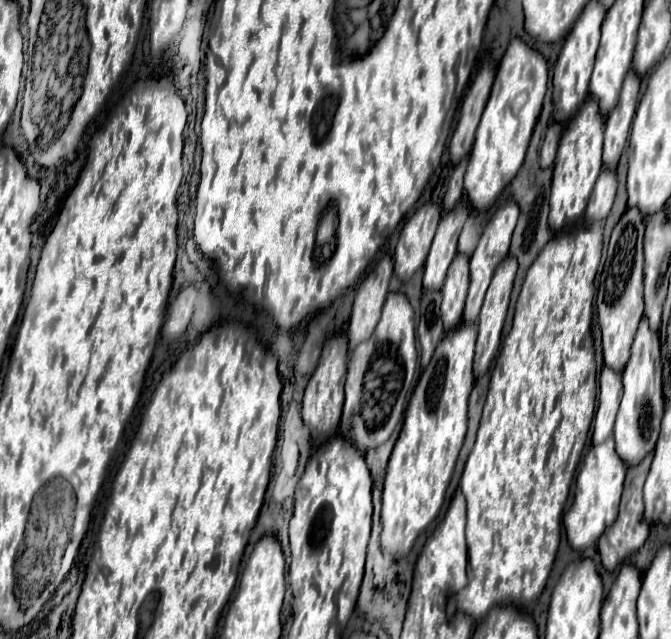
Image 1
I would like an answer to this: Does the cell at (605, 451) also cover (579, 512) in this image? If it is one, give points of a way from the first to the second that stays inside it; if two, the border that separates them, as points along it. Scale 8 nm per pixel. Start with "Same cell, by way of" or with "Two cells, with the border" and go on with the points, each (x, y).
Same cell, by way of (592, 480)

